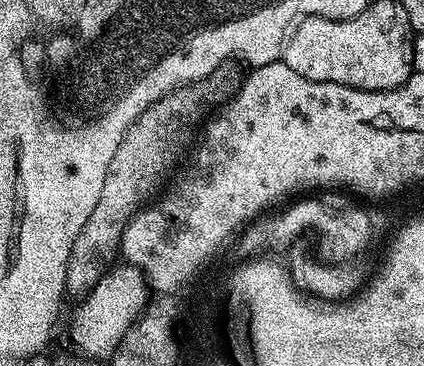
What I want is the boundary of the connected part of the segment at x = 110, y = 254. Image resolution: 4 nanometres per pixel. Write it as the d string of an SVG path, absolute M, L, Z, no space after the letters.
M225 62L204 80L196 80L193 84L167 92L125 130L118 150L114 150L114 158L110 158L98 206L90 210L90 218L86 218L86 224L72 243L64 282L69 293L89 292L109 265L117 259L120 239L126 226L141 208L155 201L161 189L169 183L168 175L183 158L196 127L198 132L202 121L209 115L208 107L211 104L223 105L239 89L242 83L242 71L240 72L239 67L241 68L239 63Z

